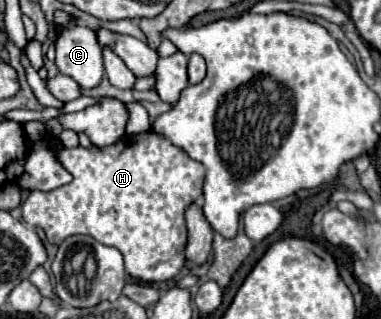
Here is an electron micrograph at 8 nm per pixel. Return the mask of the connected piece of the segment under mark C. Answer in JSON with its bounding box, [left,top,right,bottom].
[54,25,102,89]

